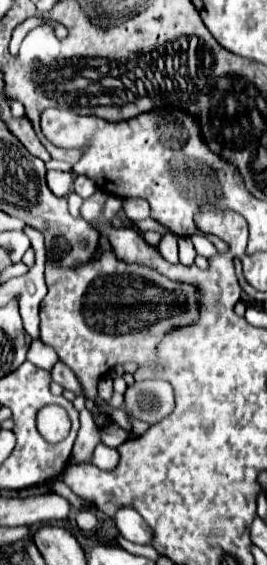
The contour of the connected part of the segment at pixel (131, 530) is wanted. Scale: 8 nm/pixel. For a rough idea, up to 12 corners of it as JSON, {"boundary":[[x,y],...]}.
{"boundary":[[121,507],[113,521],[125,539],[147,545],[151,527],[135,509]]}

